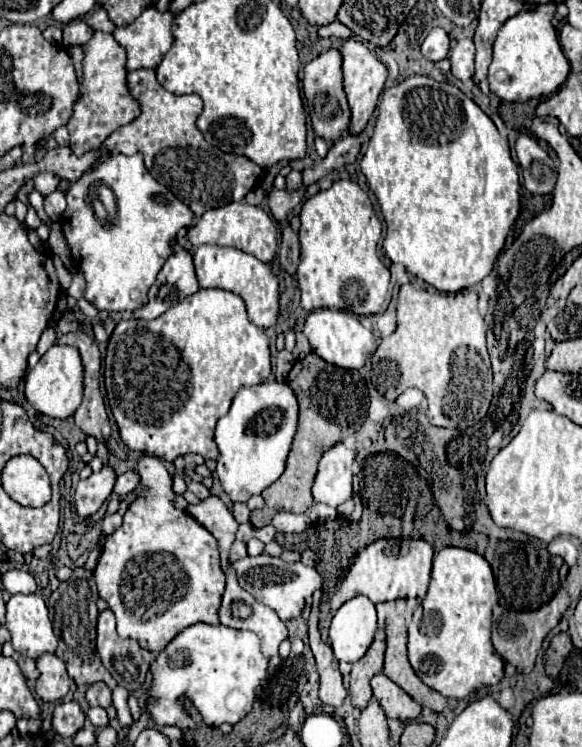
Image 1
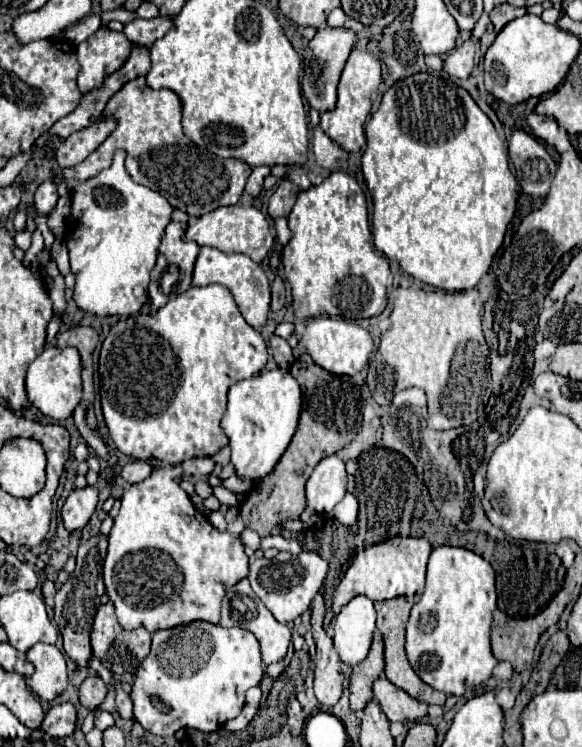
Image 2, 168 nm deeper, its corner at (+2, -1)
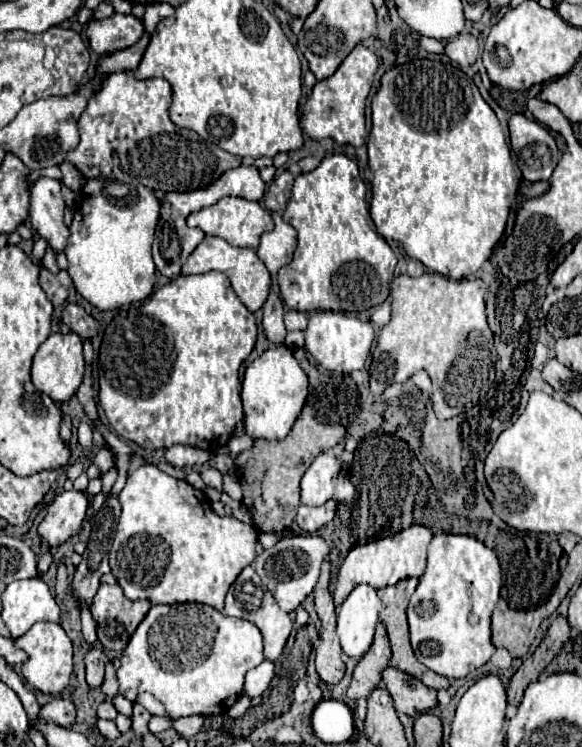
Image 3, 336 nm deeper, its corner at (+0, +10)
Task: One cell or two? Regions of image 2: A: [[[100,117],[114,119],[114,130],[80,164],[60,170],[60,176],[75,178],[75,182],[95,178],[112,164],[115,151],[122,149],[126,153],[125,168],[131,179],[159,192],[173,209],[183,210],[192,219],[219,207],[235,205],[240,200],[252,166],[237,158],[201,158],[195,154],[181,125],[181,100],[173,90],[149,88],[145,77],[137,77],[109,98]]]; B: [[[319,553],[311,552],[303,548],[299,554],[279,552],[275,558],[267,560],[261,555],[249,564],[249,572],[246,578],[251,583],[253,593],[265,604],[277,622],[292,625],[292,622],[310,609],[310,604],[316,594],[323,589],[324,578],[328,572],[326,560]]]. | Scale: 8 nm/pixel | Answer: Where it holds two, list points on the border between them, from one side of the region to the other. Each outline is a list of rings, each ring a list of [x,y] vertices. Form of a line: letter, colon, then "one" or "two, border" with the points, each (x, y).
A: one
B: one

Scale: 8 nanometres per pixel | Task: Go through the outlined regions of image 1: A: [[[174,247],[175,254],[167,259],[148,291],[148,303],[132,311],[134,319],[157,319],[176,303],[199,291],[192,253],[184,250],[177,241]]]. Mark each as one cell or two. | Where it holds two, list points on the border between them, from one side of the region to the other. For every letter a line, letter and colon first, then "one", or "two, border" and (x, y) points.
A: one

